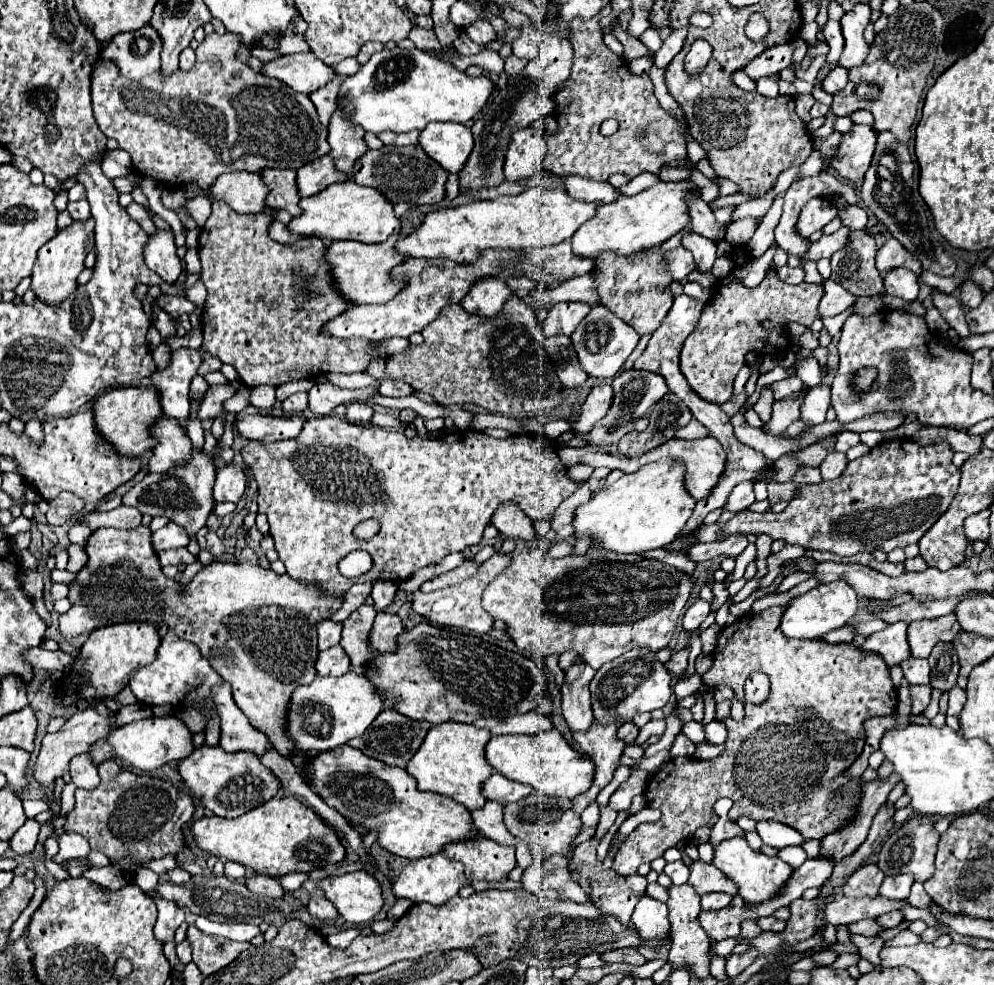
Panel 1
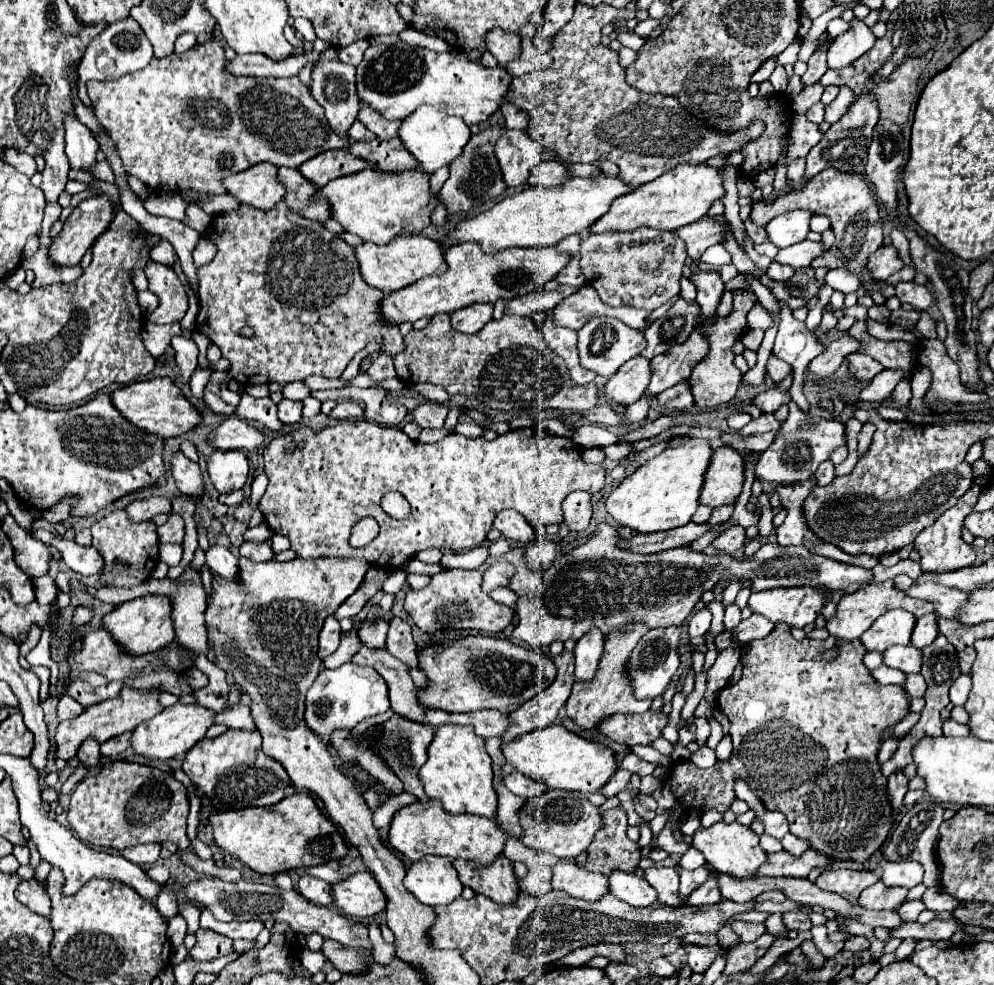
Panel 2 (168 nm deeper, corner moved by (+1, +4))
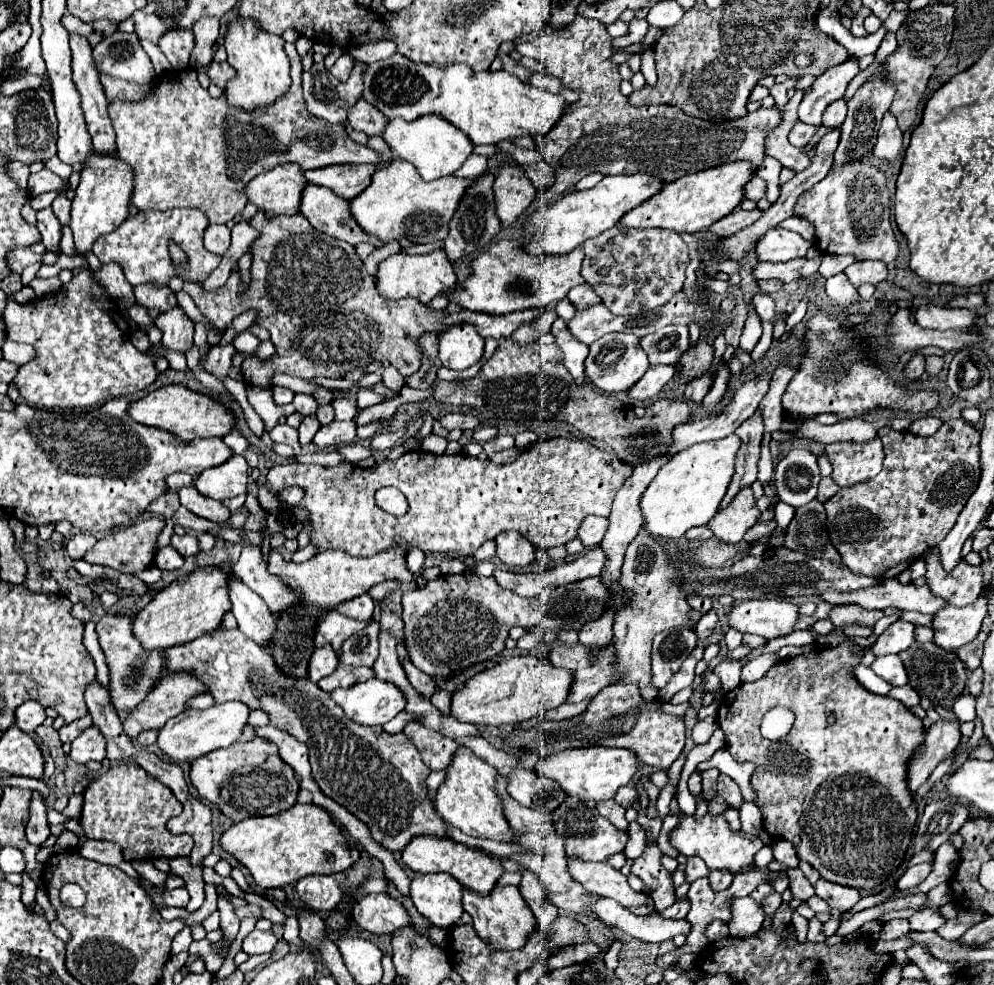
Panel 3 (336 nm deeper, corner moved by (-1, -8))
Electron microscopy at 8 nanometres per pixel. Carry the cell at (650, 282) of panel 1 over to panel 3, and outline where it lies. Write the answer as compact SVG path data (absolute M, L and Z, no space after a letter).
M615 226L595 238L589 238L583 244L583 250L585 250L585 260L583 260L581 276L585 278L585 282L589 282L595 288L595 292L601 296L603 304L613 314L639 314L643 310L659 308L665 302L669 302L677 290L683 288L689 254L687 254L685 242L673 230L655 230L655 228L639 230L639 228Z

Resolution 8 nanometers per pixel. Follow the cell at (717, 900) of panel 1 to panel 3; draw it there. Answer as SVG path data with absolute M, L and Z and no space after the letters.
M713 870L713 872L709 874L709 884L711 884L711 888L713 888L715 892L727 890L727 888L731 886L731 882L733 882L733 876L727 874L725 870Z

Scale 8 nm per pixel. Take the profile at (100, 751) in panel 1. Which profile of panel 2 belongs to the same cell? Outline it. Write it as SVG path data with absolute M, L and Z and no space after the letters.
M125 732L121 736L115 736L115 738L107 740L107 742L103 742L101 744L101 754L105 758L113 758L113 756L119 756L121 752L125 752L129 748L129 734L131 732Z

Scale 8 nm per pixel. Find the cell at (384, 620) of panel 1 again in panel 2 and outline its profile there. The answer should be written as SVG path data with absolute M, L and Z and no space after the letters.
M391 618L385 648L389 654L399 658L403 664L415 668L417 666L417 644L411 636L411 626L401 618Z

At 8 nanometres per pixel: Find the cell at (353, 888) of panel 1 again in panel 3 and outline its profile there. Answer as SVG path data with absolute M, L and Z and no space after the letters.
M367 894L353 906L353 920L371 934L395 934L411 924L409 914L389 894Z

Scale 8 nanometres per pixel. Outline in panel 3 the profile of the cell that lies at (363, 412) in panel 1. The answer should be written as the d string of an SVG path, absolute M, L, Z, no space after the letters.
M349 420L349 422L329 422L325 426L321 426L317 430L317 434L313 436L313 444L317 448L337 448L337 446L345 446L345 444L351 444L355 440L355 422Z

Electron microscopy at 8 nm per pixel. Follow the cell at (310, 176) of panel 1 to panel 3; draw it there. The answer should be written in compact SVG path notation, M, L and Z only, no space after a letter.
M343 164L307 170L305 178L315 186L331 188L337 196L345 200L353 200L371 184L373 172L375 172L373 164Z

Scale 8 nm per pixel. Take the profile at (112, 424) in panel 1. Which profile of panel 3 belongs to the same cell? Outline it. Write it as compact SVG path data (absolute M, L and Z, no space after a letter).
M183 384L163 386L155 392L151 392L149 396L133 402L129 406L129 416L139 424L163 428L171 434L177 434L183 440L211 438L211 436L223 438L225 434L229 434L235 428L235 416L233 416L231 410L227 410L221 402L217 402L217 400L205 396L205 394L189 390Z

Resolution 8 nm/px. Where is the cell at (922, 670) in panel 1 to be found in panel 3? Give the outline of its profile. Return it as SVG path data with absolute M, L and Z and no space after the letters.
M897 654L875 658L875 662L871 664L871 670L891 686L907 684L907 672L905 672L903 662L901 662L901 658Z

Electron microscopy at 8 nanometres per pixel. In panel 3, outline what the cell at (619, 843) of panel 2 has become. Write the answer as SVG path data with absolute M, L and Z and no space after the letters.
M613 798L609 800L603 800L603 802L597 802L597 812L601 816L605 816L607 820L611 820L619 830L627 830L627 820L625 820L625 808L619 806Z

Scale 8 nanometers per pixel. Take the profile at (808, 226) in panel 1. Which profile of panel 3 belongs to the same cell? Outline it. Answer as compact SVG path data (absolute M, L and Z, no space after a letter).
M771 228L767 230L767 234L763 234L763 238L759 238L755 254L757 260L785 262L793 258L803 258L809 248L811 242L807 242L801 234L783 228Z

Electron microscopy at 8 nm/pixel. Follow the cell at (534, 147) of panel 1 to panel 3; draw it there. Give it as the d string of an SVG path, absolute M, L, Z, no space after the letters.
M507 164L495 174L493 192L495 214L501 222L501 228L513 226L537 194L537 190L525 178L523 170L519 170L515 164Z

